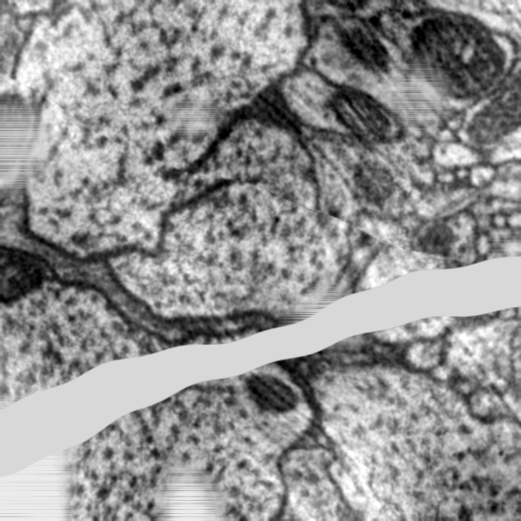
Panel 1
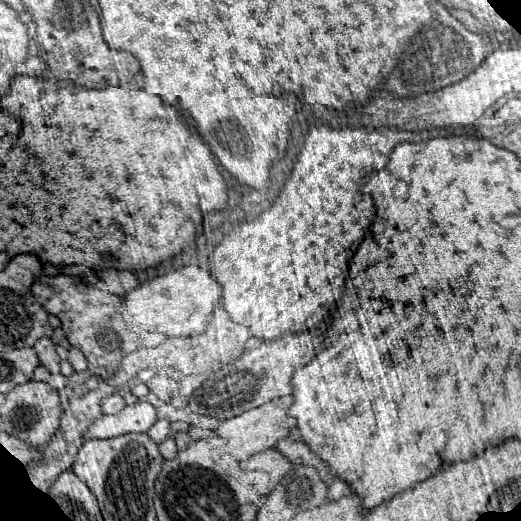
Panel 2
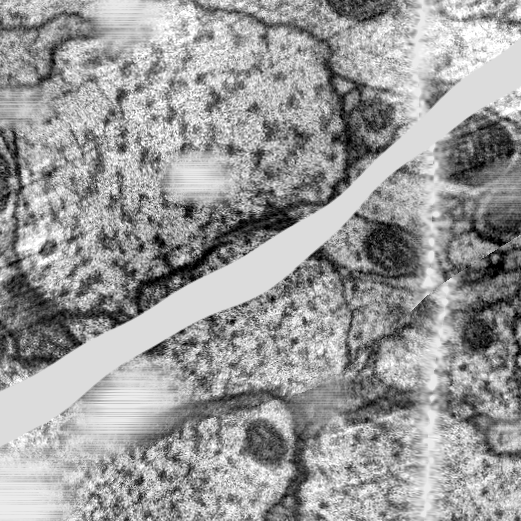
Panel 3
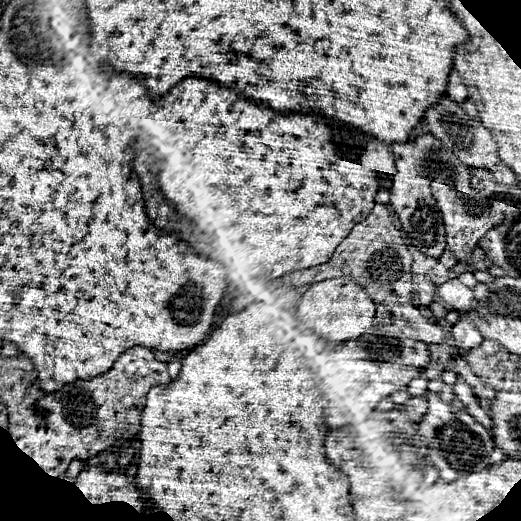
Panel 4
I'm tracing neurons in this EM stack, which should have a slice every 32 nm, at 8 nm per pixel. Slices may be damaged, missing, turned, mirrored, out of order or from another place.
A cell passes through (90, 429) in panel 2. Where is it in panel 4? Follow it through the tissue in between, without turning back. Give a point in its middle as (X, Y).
(456, 296)

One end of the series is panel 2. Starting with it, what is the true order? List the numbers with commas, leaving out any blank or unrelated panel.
2, 3, 1, 4

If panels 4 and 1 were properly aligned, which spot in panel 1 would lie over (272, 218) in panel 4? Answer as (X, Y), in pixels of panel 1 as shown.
(273, 269)

